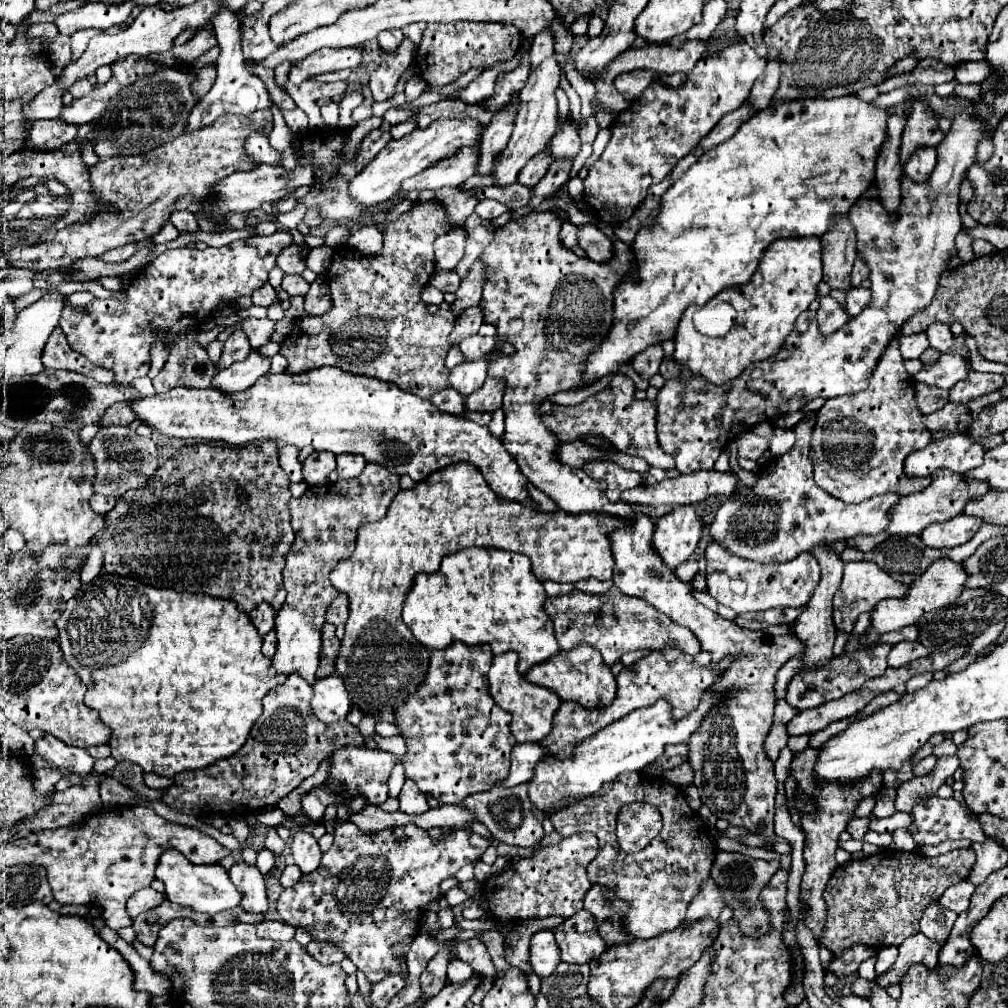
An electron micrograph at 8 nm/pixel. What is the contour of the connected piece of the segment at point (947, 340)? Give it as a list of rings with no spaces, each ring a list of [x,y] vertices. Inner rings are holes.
[[[932,323],[926,329],[926,335],[928,335],[930,345],[936,347],[940,353],[948,353],[948,349],[952,347],[954,335],[950,331],[950,325],[946,325],[946,323]]]

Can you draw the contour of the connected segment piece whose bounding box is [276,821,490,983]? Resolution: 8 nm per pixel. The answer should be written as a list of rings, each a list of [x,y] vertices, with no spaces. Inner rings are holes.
[[[336,821],[334,845],[324,853],[320,867],[302,877],[294,887],[284,889],[278,899],[280,919],[292,927],[306,929],[312,939],[334,943],[368,979],[370,983],[382,981],[386,975],[406,975],[406,957],[412,939],[418,933],[418,921],[426,911],[426,905],[438,901],[440,883],[454,877],[456,871],[472,861],[476,861],[486,847],[488,839],[470,831],[450,831],[444,839],[432,839],[428,831],[416,827],[414,823],[394,829],[384,829],[378,833],[362,833],[354,823]]]

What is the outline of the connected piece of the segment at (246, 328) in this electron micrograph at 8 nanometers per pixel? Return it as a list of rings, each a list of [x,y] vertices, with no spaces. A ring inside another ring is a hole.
[[[246,317],[246,319],[242,319],[240,329],[246,333],[252,349],[258,349],[258,347],[262,347],[264,343],[270,341],[270,335],[272,335],[272,329],[274,329],[274,321],[270,321],[268,317],[266,319]]]

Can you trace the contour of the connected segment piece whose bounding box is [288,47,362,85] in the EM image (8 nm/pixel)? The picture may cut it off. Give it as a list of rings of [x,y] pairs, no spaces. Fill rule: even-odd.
[[[322,47],[314,51],[314,55],[308,55],[298,67],[290,69],[290,81],[292,83],[302,83],[310,75],[326,73],[326,71],[340,71],[340,69],[356,69],[362,63],[362,47],[340,47],[340,49],[330,49]]]

